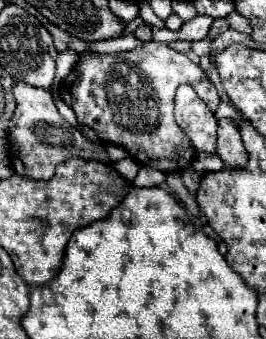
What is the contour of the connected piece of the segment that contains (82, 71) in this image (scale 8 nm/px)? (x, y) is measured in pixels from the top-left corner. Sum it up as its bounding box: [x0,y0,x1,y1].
[61,43,221,173]

